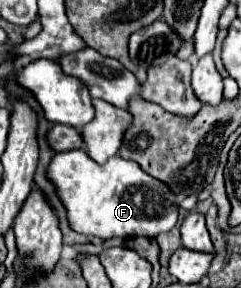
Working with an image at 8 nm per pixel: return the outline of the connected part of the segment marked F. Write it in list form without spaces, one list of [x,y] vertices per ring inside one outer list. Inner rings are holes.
[[[82,148],[58,152],[48,166],[48,174],[68,210],[72,230],[80,234],[98,238],[156,238],[162,232],[170,232],[178,222],[178,202],[170,186],[150,178],[136,162],[120,156],[98,164]]]

